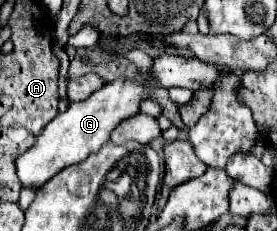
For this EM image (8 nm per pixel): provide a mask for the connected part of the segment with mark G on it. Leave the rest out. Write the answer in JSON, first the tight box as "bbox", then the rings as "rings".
{"bbox":[16,80,146,188],"rings":[[[114,80],[104,88],[96,90],[84,102],[70,102],[68,110],[58,114],[44,132],[36,138],[34,146],[30,146],[16,160],[16,172],[24,188],[40,188],[54,174],[64,170],[66,166],[82,162],[88,154],[96,152],[110,138],[110,130],[124,120],[124,116],[132,116],[138,112],[140,100],[146,98],[146,88],[134,80]]]}

